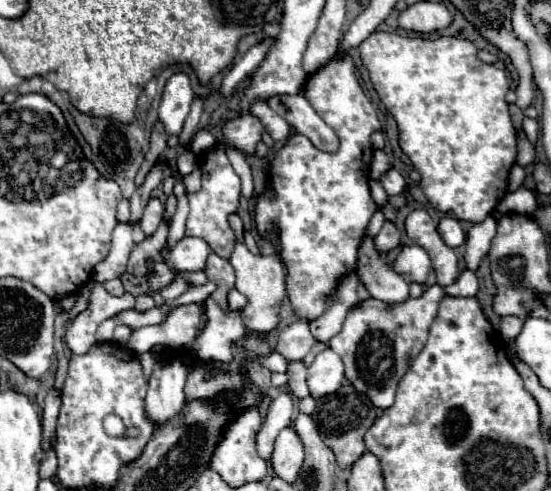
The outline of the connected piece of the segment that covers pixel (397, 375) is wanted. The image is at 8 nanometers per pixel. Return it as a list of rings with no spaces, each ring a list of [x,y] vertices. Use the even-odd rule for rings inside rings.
[[[432,285],[420,299],[408,299],[396,307],[386,307],[382,301],[370,297],[348,313],[342,331],[328,341],[328,347],[334,349],[344,361],[346,379],[360,393],[366,393],[374,407],[388,409],[394,403],[400,379],[410,367],[410,361],[414,361],[426,345],[428,329],[436,317],[442,297],[444,293],[440,285]]]

